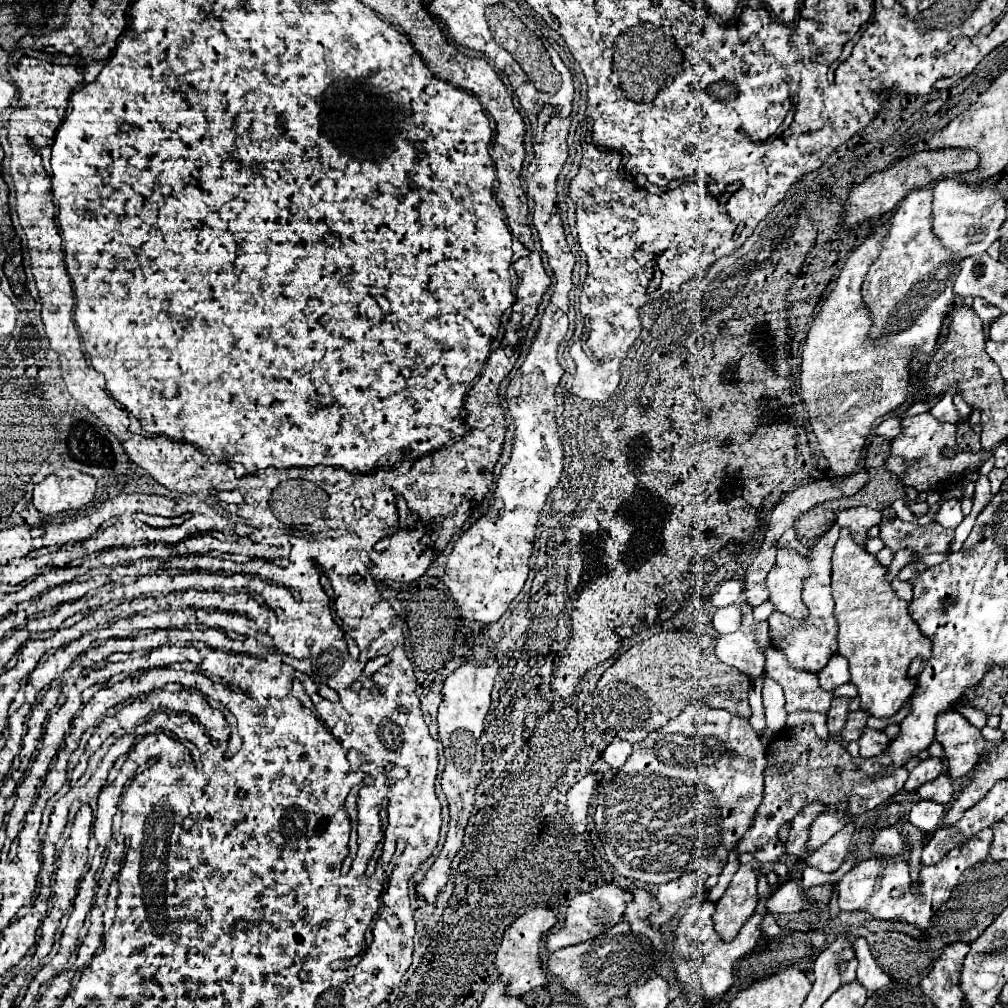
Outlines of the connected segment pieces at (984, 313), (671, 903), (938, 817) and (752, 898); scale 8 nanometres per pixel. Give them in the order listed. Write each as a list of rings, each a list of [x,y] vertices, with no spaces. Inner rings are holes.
[[[974,299],[974,311],[984,323],[992,323],[994,319],[998,319],[1002,315],[1002,311],[998,307],[992,307],[990,303],[984,303],[984,299]]]
[[[686,873],[672,883],[660,885],[658,895],[656,895],[656,899],[660,903],[660,911],[650,915],[650,923],[660,927],[662,923],[670,921],[686,901],[694,899],[694,895],[698,895],[698,901],[708,899],[708,891],[704,885],[700,885],[698,873]]]
[[[916,801],[908,815],[908,821],[924,833],[936,831],[942,819],[944,819],[944,805],[932,803],[932,801]]]
[[[740,865],[712,915],[716,933],[722,937],[722,941],[732,941],[744,923],[754,915],[758,905],[756,885],[758,877],[752,865]]]

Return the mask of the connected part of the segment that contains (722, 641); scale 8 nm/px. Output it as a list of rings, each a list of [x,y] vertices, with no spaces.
[[[744,627],[732,635],[716,639],[716,655],[722,663],[736,667],[748,677],[760,677],[764,671],[764,653],[754,637],[754,627]]]

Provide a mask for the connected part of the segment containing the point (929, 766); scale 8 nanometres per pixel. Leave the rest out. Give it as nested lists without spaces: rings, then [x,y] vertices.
[[[928,757],[928,759],[920,761],[910,771],[910,777],[906,781],[906,789],[916,791],[920,785],[924,785],[928,781],[934,781],[942,773],[942,769],[944,769],[944,765],[942,765],[942,759],[938,759],[938,757]]]

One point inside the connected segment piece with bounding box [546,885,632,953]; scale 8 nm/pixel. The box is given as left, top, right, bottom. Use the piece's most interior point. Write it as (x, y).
(590, 914)

